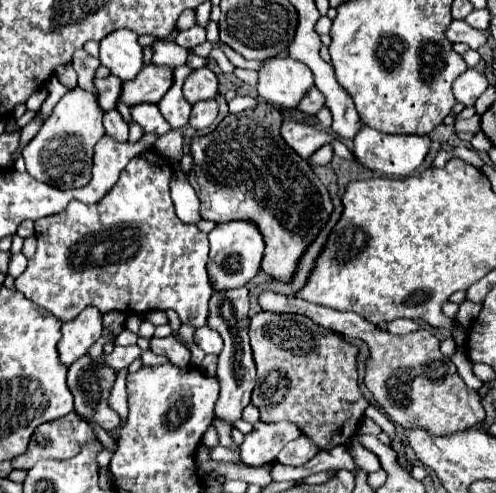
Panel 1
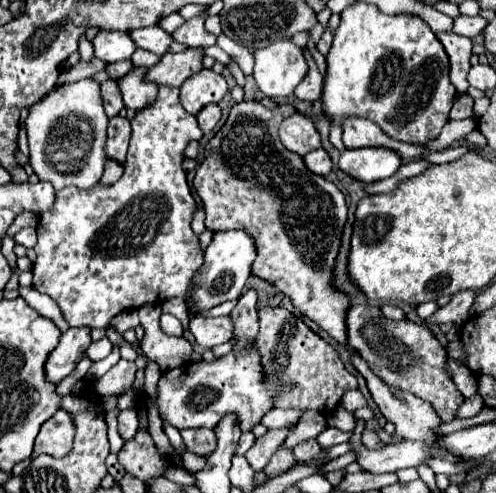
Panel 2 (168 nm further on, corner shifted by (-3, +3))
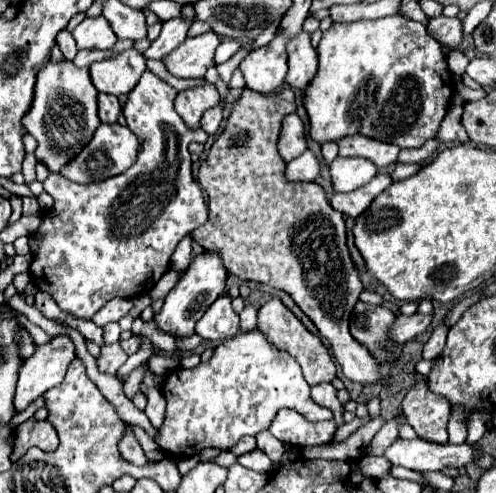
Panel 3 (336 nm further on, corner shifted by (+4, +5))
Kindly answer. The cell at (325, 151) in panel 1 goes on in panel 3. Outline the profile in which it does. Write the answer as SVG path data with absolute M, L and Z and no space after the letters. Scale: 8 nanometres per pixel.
M307 149L303 155L297 159L289 161L285 167L285 177L291 183L305 183L305 181L315 181L319 175L319 163L315 155Z

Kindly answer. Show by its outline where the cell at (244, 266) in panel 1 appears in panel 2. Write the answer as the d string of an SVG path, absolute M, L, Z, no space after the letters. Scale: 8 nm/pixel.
M230 229L214 233L212 243L208 245L204 255L204 267L200 267L200 271L196 273L196 291L192 291L192 307L188 307L190 315L198 315L208 307L238 299L242 295L246 279L252 273L254 259L256 259L256 243L246 231Z

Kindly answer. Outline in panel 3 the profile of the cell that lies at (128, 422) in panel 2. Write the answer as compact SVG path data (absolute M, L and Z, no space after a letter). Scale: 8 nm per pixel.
M129 429L129 433L125 433L125 437L121 439L119 451L121 451L123 459L129 461L129 463L133 463L133 465L145 465L145 463L147 463L147 457L145 457L139 441L133 437L131 429Z

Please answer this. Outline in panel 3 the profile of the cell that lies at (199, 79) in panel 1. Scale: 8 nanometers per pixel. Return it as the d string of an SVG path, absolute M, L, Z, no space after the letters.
M205 83L201 87L181 91L177 95L175 109L177 109L177 113L181 115L181 119L185 121L185 125L189 129L199 129L201 127L199 121L201 121L203 113L209 111L211 107L219 105L219 103L221 103L221 97L219 97L215 85Z

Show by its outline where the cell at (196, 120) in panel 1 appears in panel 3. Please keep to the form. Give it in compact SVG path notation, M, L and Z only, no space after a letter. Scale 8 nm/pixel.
M221 107L217 109L211 109L209 113L205 113L205 117L201 119L201 127L207 131L207 133L217 133L219 127L221 127L221 119L223 119L223 113L221 113Z

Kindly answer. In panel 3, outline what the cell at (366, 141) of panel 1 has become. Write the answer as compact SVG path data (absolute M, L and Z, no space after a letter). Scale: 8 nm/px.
M337 157L331 163L331 187L337 193L353 191L369 183L377 175L377 167L361 157Z

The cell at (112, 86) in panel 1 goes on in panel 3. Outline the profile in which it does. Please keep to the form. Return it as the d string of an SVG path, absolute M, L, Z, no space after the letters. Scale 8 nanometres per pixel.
M99 93L99 119L101 119L101 123L117 123L117 117L121 111L123 111L123 107L115 95Z

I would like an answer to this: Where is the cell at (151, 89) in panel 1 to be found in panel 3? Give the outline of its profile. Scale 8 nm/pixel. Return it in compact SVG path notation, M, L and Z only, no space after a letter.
M207 31L199 37L185 39L167 59L165 67L175 77L203 77L209 67L215 65L215 49L221 43L215 31Z

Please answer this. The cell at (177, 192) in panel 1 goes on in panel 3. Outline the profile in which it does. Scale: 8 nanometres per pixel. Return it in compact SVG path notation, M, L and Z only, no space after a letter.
M185 237L177 245L177 249L175 249L173 257L171 257L171 269L175 269L179 275L183 275L187 271L189 263L191 263L191 239Z

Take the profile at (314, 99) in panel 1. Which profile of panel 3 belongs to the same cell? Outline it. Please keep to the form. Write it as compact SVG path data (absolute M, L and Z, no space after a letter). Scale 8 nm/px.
M301 31L291 37L287 49L287 83L297 89L305 89L317 73L317 51L311 47L311 35Z

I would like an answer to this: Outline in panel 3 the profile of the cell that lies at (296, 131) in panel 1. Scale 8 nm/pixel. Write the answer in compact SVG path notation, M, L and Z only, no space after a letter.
M295 113L283 117L283 127L281 127L281 135L279 135L279 153L285 159L285 163L299 157L305 149L307 149L307 143L303 137L301 119Z

